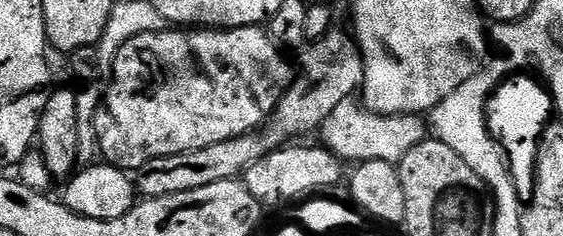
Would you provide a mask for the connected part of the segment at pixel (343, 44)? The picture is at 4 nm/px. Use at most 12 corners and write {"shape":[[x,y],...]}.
{"shape":[[333,26],[299,54],[266,126],[145,162],[138,195],[242,177],[318,133],[362,89],[363,52]]}

